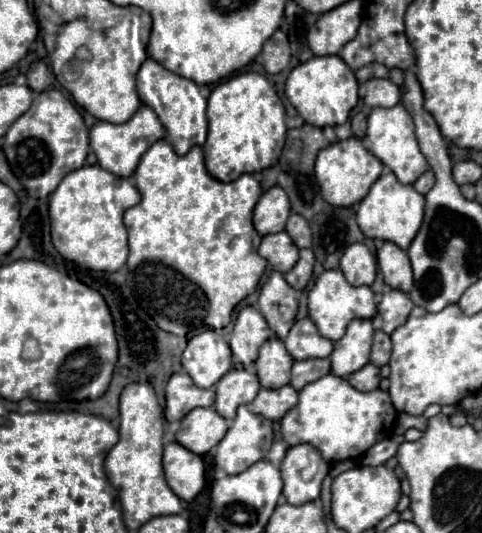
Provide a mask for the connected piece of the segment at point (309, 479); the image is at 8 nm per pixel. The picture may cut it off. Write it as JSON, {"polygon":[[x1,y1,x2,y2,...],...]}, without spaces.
{"polygon":[[310,444,292,446,286,452,286,458,280,466,284,490,288,504,300,506,304,502,312,502,320,496,322,478,328,474,330,466,322,460,318,450]]}

